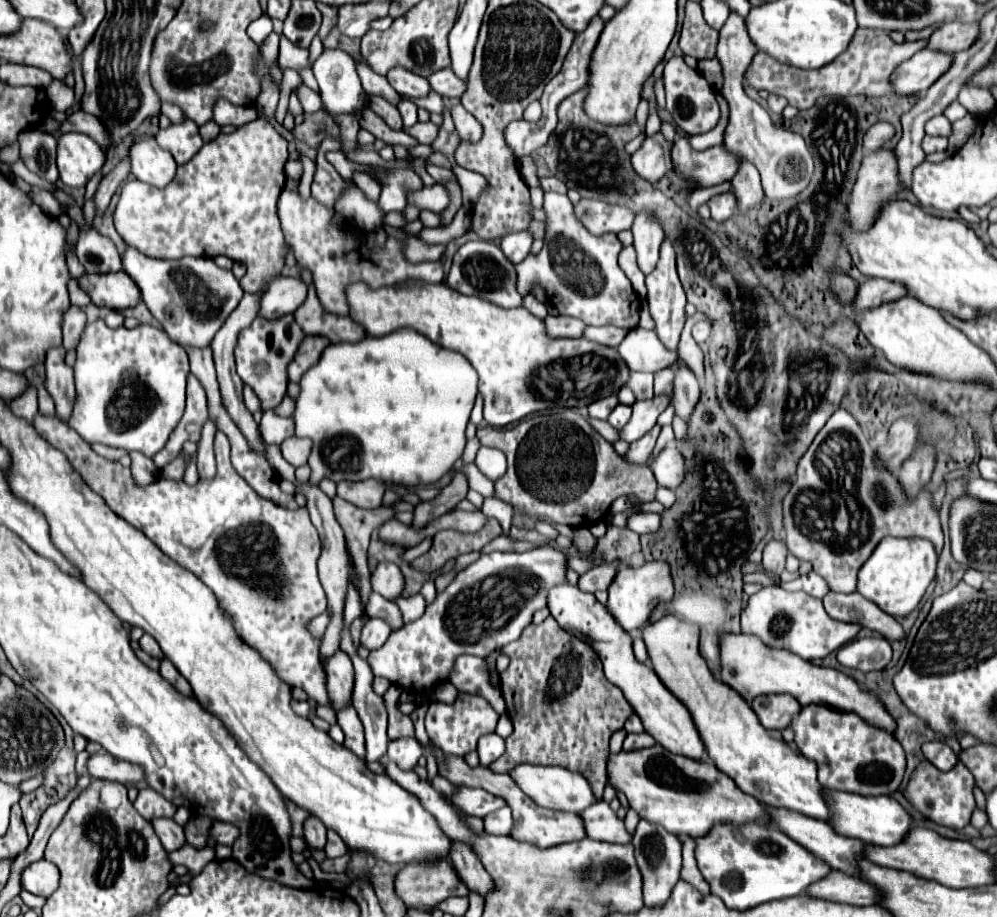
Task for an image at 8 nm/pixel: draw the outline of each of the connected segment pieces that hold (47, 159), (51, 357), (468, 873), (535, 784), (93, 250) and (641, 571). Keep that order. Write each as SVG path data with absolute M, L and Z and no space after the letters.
M28 129L18 135L18 143L24 165L44 181L56 183L58 181L56 137L50 133L42 133L38 129Z
M62 345L52 347L46 353L44 365L46 365L46 389L56 403L56 415L68 421L74 405L74 373L72 367L66 365L64 355L66 349Z
M458 841L452 843L450 861L452 861L452 867L456 869L458 877L466 883L466 887L470 891L476 891L484 899L488 893L492 893L492 889L494 889L492 877L488 875L488 871L484 871L484 865L478 861L476 853L466 843L458 843Z
M518 765L510 771L518 787L540 807L554 809L554 811L570 811L570 813L582 813L586 807L598 803L600 799L592 793L592 787L584 775L578 771L568 771L564 767L542 767L542 765Z
M96 229L80 233L76 257L84 265L86 273L116 273L122 269L116 245Z
M652 561L652 563L644 563L638 569L620 567L614 581L612 581L612 585L608 587L606 607L612 613L612 617L620 623L620 627L624 627L624 631L632 633L632 631L644 627L648 623L648 617L650 617L652 609L660 601L670 601L672 595L674 595L674 585L672 585L668 563Z

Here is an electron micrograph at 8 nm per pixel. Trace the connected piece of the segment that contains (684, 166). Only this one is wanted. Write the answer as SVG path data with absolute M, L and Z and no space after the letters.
M678 137L672 145L672 159L684 179L692 179L698 187L720 185L730 181L740 169L740 157L724 145L706 151L692 151L686 137Z

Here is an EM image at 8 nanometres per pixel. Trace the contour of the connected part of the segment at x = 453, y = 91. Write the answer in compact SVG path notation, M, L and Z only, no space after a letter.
M448 67L448 69L440 69L436 71L432 77L428 77L432 89L436 93L440 93L442 97L456 97L460 99L466 91L466 83L454 75L454 71Z

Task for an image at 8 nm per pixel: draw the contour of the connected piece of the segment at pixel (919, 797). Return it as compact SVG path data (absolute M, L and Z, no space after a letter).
M922 763L914 771L914 775L904 791L904 797L934 823L944 825L944 827L952 827L952 829L962 829L970 823L970 815L976 807L972 789L974 789L974 777L962 763L956 763L956 767L950 769L948 773L938 771L930 763Z

